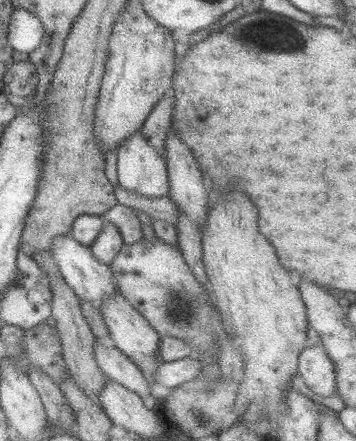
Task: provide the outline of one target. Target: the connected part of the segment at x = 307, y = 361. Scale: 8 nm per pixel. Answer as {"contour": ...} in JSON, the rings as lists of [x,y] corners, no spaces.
{"contour":[[[309,345],[298,356],[299,373],[304,383],[315,393],[316,399],[335,393],[335,365],[321,347]]]}

